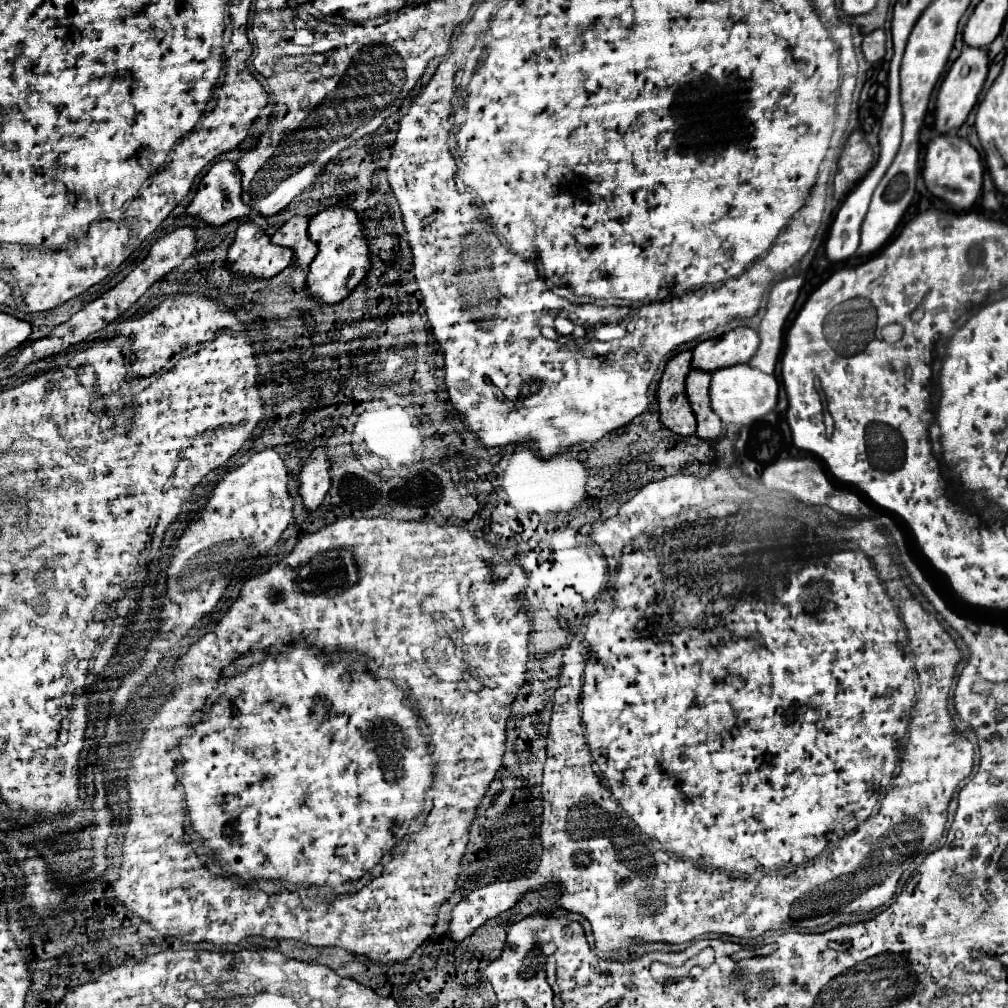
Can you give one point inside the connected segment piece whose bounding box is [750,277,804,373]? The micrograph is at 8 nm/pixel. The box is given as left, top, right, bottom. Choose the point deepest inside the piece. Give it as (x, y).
(781, 300)

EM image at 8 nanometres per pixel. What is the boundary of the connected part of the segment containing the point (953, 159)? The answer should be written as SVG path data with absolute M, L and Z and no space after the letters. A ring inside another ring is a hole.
M938 133L928 143L922 177L924 177L924 183L926 183L928 191L934 197L940 197L946 203L952 203L956 209L964 211L980 195L982 175L984 175L982 159L980 159L978 151L968 143L968 139L964 139L964 137L956 135L956 133Z

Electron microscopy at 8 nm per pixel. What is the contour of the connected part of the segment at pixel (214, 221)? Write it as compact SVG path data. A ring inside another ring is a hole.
M228 159L214 163L210 167L210 171L204 175L204 179L200 181L196 197L188 205L186 213L202 217L210 225L224 225L232 219L246 217L250 213L250 207L242 201L242 179L240 179L240 169L236 167L236 163L232 163Z

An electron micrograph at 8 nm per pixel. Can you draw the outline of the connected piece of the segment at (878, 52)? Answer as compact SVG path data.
M874 29L872 33L868 33L864 37L862 53L864 53L868 63L876 63L876 61L880 61L884 57L884 51L886 51L884 43L886 43L886 35L884 35L882 29Z

